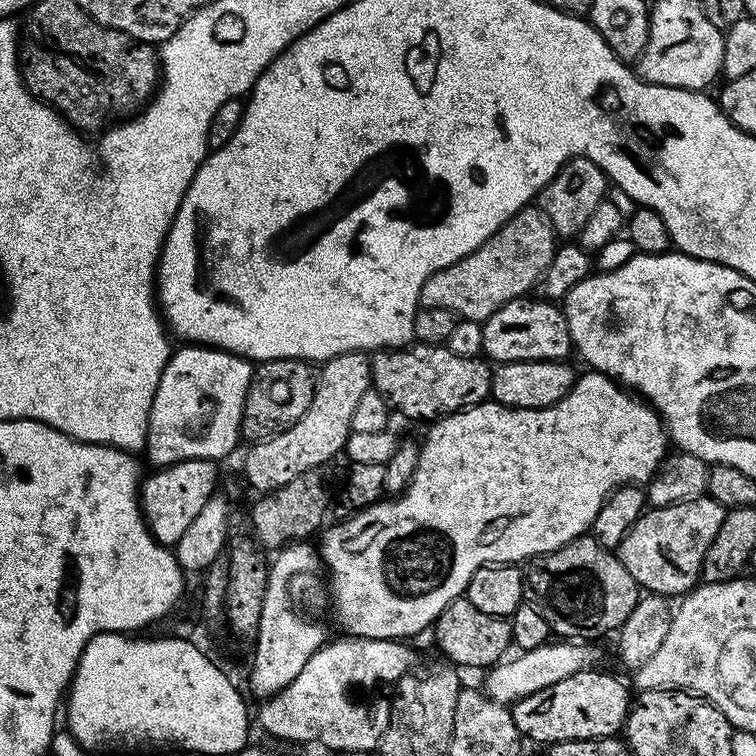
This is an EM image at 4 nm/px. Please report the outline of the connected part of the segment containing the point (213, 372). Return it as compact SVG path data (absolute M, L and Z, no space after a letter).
M180 346L172 353L172 357L168 360L166 370L162 374L162 378L158 382L158 390L154 394L154 402L150 410L150 418L148 419L148 434L146 437L146 453L148 452L148 460L157 469L169 468L172 464L177 464L183 460L193 460L194 458L202 458L203 460L223 461L223 456L228 456L236 448L236 443L242 440L242 425L244 423L244 403L246 402L246 394L248 387L252 381L254 364L251 360L245 360L242 356L234 356L230 352L221 352L219 348L209 348L207 346Z

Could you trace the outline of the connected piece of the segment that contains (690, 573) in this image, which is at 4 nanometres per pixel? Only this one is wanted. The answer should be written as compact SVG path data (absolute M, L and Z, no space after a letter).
M707 494L670 506L649 507L614 549L616 557L645 593L683 597L701 583L702 562L706 558L706 550L710 550L710 542L714 542L718 534L718 526L722 526L725 511Z

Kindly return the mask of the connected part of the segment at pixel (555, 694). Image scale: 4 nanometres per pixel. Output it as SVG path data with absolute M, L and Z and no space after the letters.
M585 670L570 678L562 678L562 682L554 682L554 686L546 686L511 705L510 711L514 718L514 726L518 726L521 737L528 739L529 736L530 739L544 744L543 746L551 746L567 740L589 740L590 738L617 735L628 722L630 707L628 688L618 677L611 676L608 672L592 671Z

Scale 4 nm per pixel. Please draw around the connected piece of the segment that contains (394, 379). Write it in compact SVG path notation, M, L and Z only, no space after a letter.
M416 342L407 348L377 351L371 362L372 387L386 398L389 409L397 408L412 420L438 420L447 413L483 404L492 395L493 369L489 361L480 356L458 358L446 346Z

